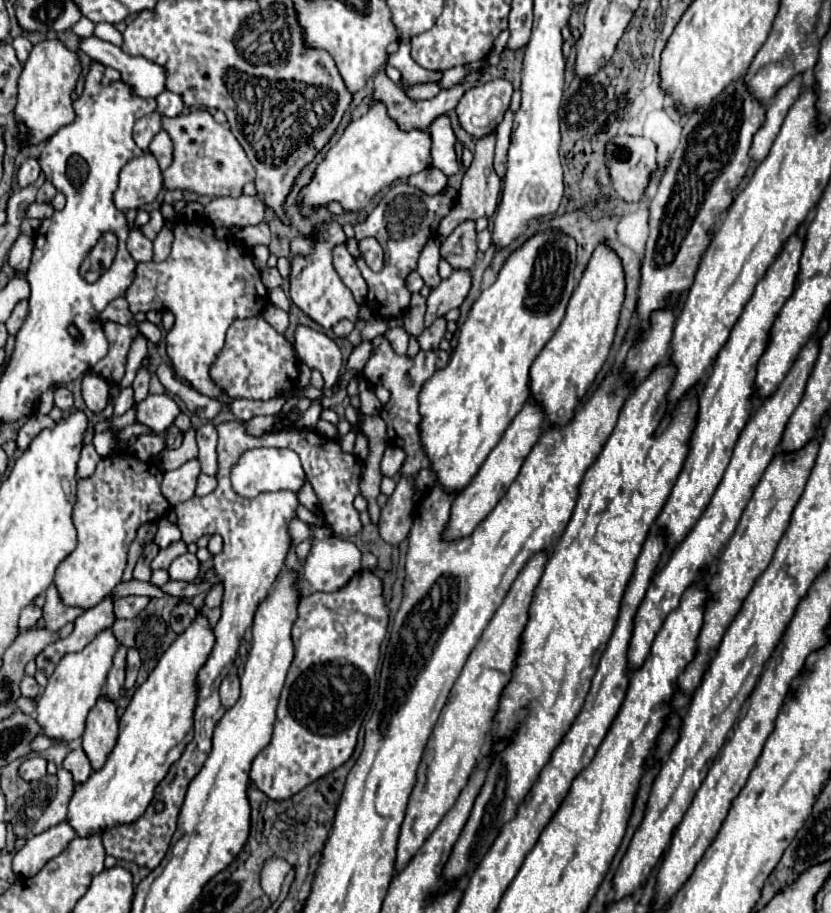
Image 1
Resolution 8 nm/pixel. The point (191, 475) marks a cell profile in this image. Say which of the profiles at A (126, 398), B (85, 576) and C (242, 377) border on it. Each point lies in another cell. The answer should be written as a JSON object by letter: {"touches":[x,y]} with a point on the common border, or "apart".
{"A":"apart","B":{"touches":[163,494]},"C":"apart"}

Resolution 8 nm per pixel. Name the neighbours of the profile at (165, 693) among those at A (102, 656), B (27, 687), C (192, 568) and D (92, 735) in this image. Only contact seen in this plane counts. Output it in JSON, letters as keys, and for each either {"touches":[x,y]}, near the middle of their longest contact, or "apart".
{"A":"apart","B":"apart","C":"apart","D":{"touches":[112,748]}}

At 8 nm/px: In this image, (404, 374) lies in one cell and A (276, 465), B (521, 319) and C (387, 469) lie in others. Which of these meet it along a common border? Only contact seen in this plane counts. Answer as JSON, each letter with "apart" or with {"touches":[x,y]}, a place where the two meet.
{"A":"apart","B":{"touches":[418,406]},"C":{"touches":[404,456]}}

